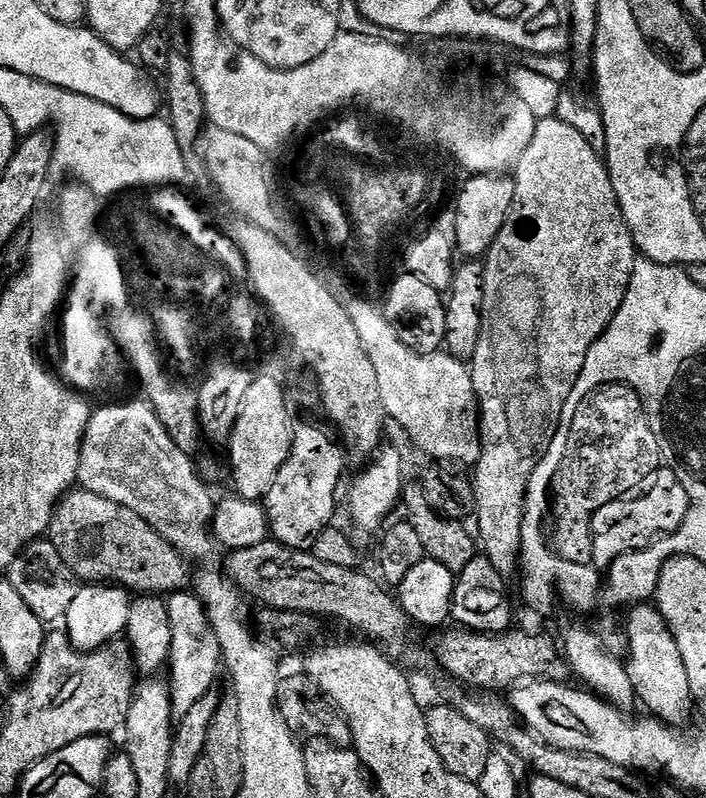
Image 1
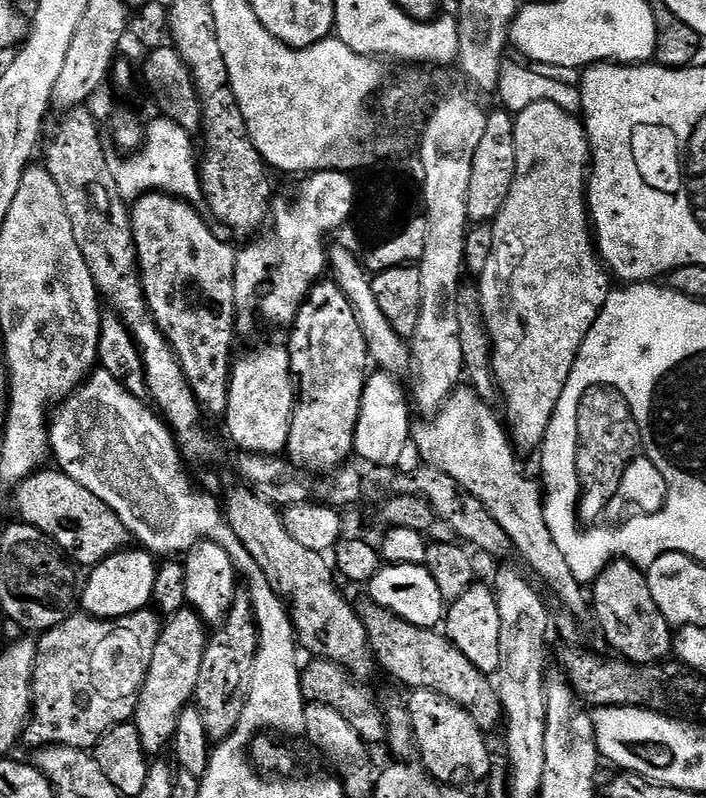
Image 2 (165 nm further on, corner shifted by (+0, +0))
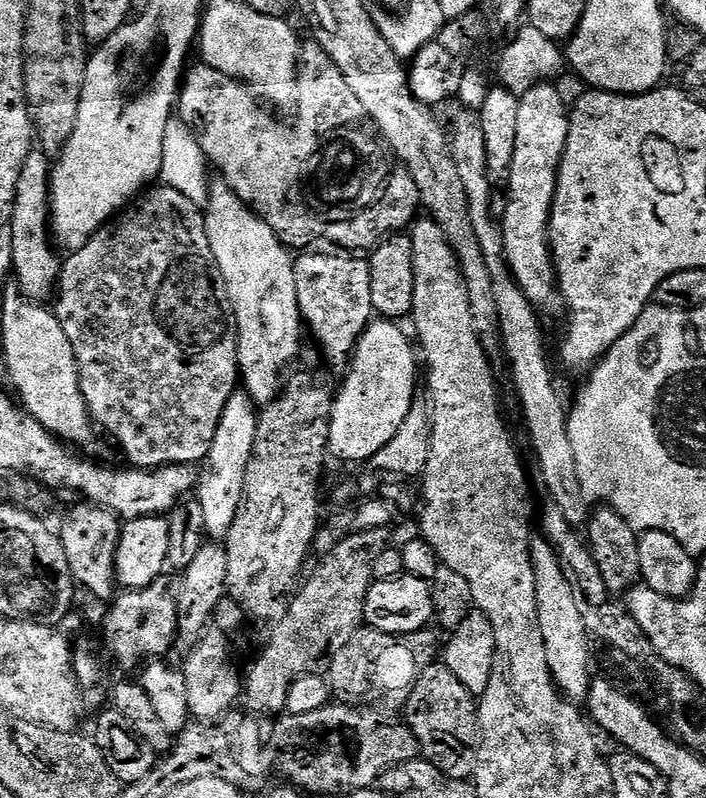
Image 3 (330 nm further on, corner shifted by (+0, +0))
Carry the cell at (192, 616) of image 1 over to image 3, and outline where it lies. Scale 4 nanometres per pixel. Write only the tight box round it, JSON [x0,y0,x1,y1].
[198,390,257,537]

